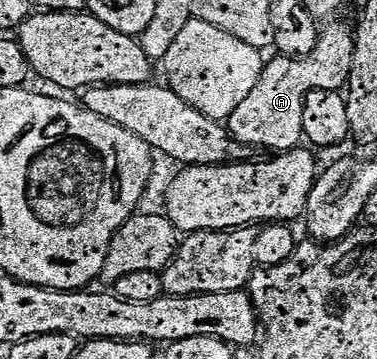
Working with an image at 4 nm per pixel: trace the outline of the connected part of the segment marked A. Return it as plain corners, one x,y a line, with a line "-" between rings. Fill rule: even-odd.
335,21
321,31
316,48
303,58
274,56
262,67
262,75
242,103
231,112
228,125
238,142
246,146
259,146
270,152
293,150
303,141
304,104
313,90
341,91
352,72
353,54
356,52
355,27

